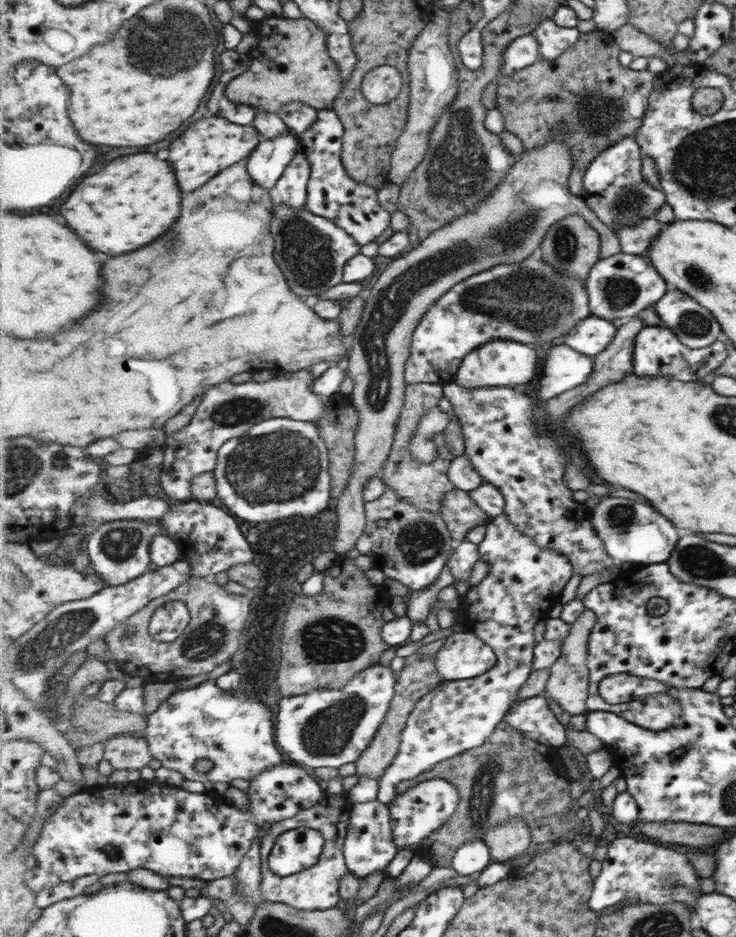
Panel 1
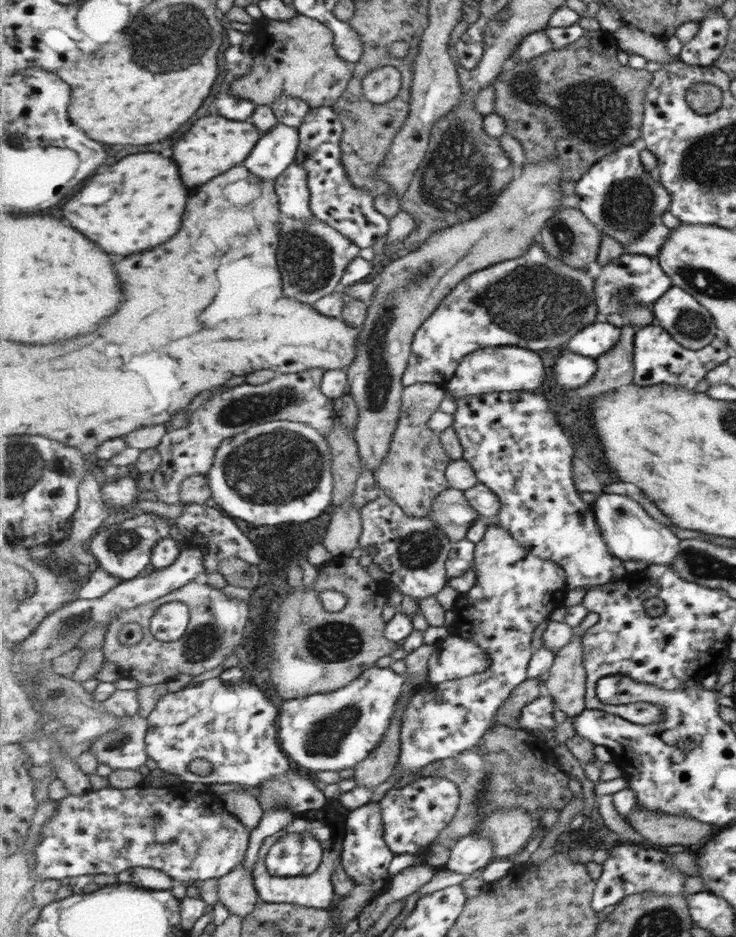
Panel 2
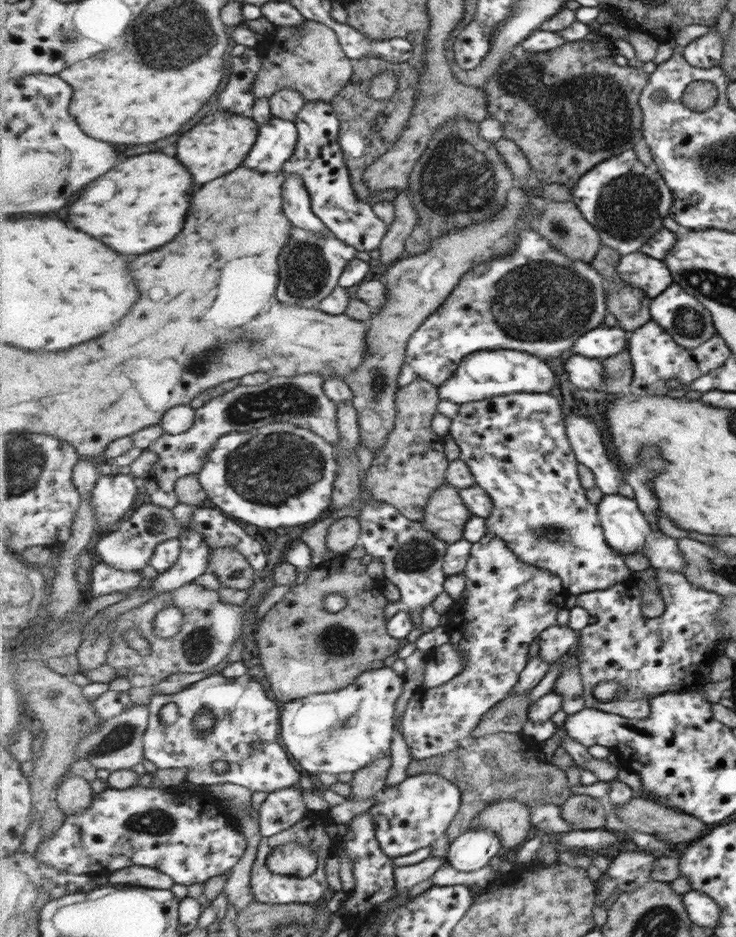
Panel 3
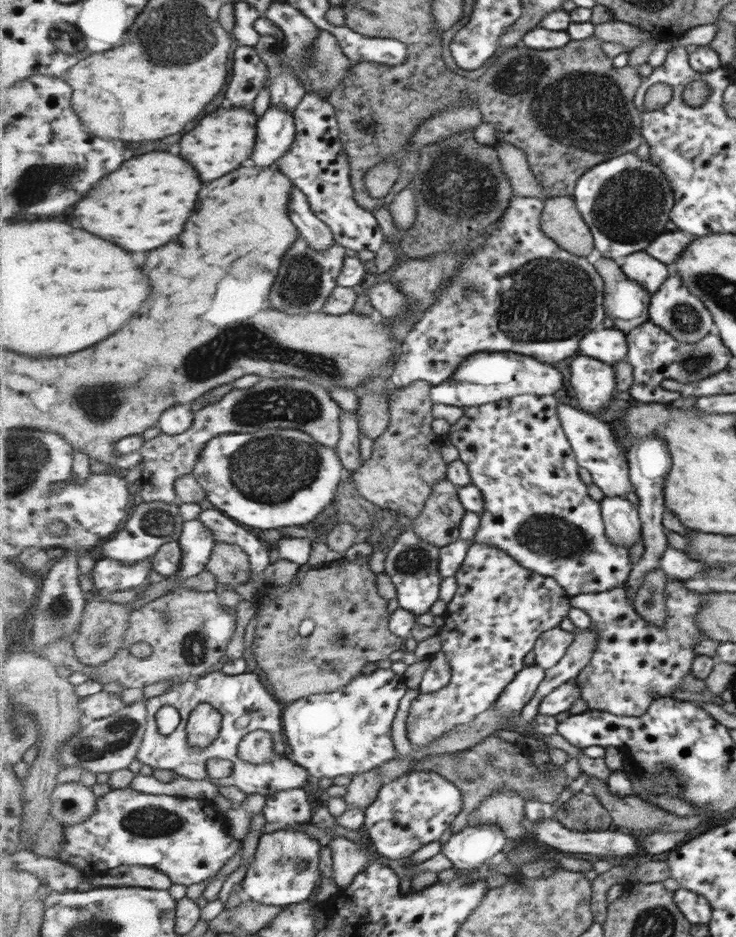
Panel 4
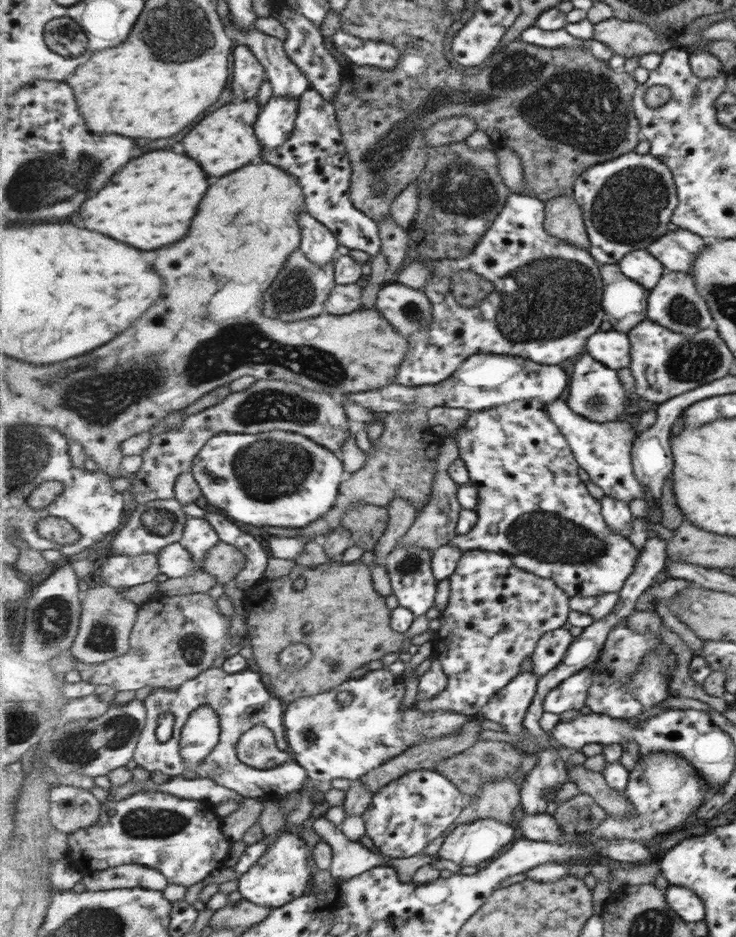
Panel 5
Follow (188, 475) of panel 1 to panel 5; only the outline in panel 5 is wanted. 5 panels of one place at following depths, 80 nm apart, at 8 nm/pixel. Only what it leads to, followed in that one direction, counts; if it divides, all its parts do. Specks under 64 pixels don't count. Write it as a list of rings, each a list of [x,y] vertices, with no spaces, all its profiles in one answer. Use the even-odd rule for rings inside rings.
[[[267,379],[255,380],[247,389],[230,393],[225,400],[214,404],[213,407],[207,408],[203,410],[203,412],[187,418],[187,422],[183,423],[181,428],[171,430],[171,432],[165,431],[151,438],[151,447],[142,455],[144,458],[143,467],[139,473],[131,478],[132,487],[130,494],[135,496],[137,504],[145,504],[161,499],[175,499],[176,481],[183,474],[192,472],[193,464],[197,456],[200,455],[205,444],[208,444],[209,440],[217,434],[234,433],[253,435],[277,430],[293,432],[312,439],[313,442],[319,443],[321,446],[329,448],[333,453],[341,455],[341,449],[345,446],[345,439],[349,437],[349,429],[355,428],[356,426],[357,425],[348,418],[346,410],[340,400],[328,392],[309,390],[296,382]]]

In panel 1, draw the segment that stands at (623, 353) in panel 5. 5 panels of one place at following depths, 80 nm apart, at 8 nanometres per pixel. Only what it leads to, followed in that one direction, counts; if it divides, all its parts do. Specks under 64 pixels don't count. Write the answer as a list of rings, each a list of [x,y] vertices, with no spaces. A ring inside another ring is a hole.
[[[592,315],[584,318],[563,343],[577,352],[596,357],[613,342],[617,331],[617,326],[612,321]]]

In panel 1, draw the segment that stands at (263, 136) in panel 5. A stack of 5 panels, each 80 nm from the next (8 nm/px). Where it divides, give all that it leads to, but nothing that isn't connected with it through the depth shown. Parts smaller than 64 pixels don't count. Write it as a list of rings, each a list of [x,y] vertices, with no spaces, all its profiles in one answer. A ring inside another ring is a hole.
[[[293,130],[273,140],[262,140],[247,159],[251,178],[266,189],[276,188],[300,149],[300,137]]]

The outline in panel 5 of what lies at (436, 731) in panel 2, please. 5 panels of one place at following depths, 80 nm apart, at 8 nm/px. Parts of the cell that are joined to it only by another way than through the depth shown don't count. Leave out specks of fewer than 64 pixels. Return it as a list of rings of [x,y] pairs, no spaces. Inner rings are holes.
[[[493,551],[463,553],[455,572],[448,579],[451,581],[449,606],[439,615],[442,628],[435,637],[438,659],[447,674],[448,687],[439,696],[417,702],[415,706],[426,715],[433,711],[450,710],[476,717],[481,715],[480,710],[496,693],[505,689],[521,673],[523,662],[532,658],[541,637],[566,624],[572,611],[571,597],[553,579],[541,578],[523,570],[509,555]]]

